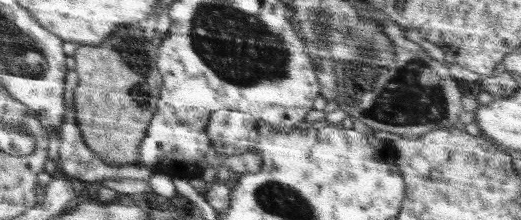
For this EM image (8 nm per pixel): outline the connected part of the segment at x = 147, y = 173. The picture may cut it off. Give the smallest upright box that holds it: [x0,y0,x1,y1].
[59,70,158,182]

